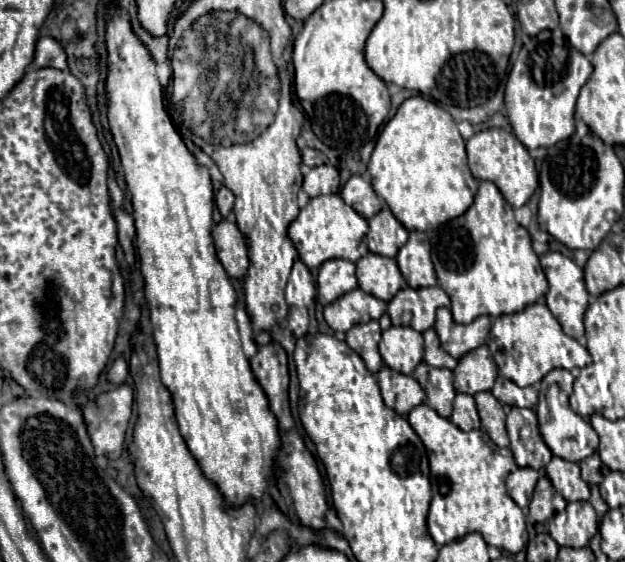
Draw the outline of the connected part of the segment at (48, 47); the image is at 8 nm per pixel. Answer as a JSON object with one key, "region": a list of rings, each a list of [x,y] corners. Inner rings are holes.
{"region":[[[40,37],[36,45],[36,57],[34,67],[56,67],[66,69],[66,53],[64,47],[54,37]]]}

